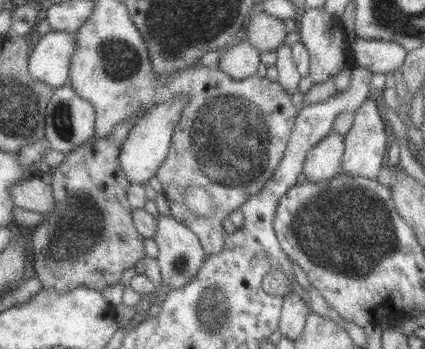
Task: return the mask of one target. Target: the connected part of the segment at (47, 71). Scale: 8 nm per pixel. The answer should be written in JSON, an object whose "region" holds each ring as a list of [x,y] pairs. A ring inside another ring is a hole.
{"region":[[[51,31],[35,39],[30,69],[37,82],[61,88],[71,81],[73,58],[80,49],[79,34]]]}

